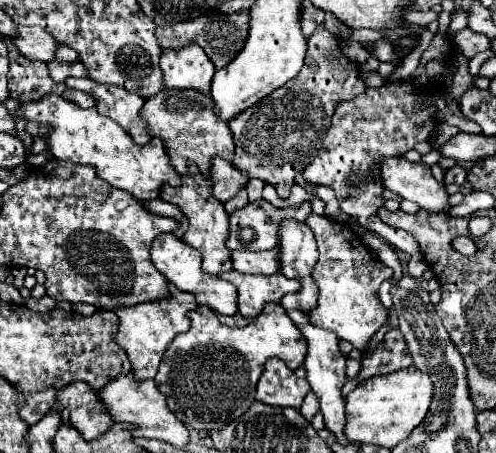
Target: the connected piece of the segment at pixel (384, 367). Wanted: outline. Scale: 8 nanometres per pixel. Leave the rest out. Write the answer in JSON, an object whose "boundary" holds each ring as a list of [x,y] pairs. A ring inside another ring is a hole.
{"boundary":[[[393,327],[391,331],[385,333],[383,341],[369,355],[361,359],[361,369],[353,381],[363,383],[375,375],[395,373],[411,365],[413,365],[413,357],[407,351],[407,341],[403,333],[397,327]]]}

